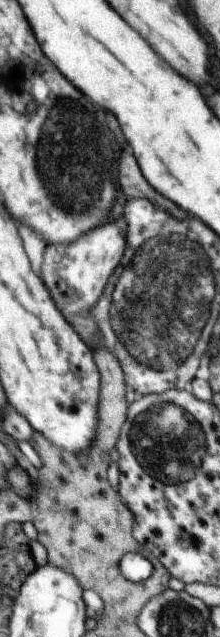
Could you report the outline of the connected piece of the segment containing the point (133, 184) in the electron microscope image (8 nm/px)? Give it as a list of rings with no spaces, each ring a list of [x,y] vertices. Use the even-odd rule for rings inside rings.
[[[124,153],[124,157],[122,157],[122,163],[120,163],[120,187],[129,198],[148,198],[150,201],[154,201],[156,205],[162,205],[164,209],[170,209],[176,217],[184,217],[184,211],[176,203],[162,197],[148,183],[148,179],[144,177],[144,173],[142,173],[142,169],[140,169],[134,155]]]

